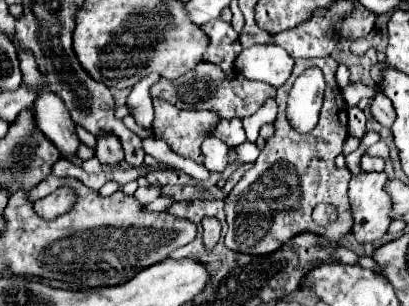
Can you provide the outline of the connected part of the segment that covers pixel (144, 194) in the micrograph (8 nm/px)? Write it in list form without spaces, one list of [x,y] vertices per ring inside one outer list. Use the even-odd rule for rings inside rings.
[[[139,187],[137,189],[137,193],[135,193],[135,199],[141,203],[141,205],[147,205],[149,201],[153,201],[153,199],[157,199],[157,189],[155,187]]]

